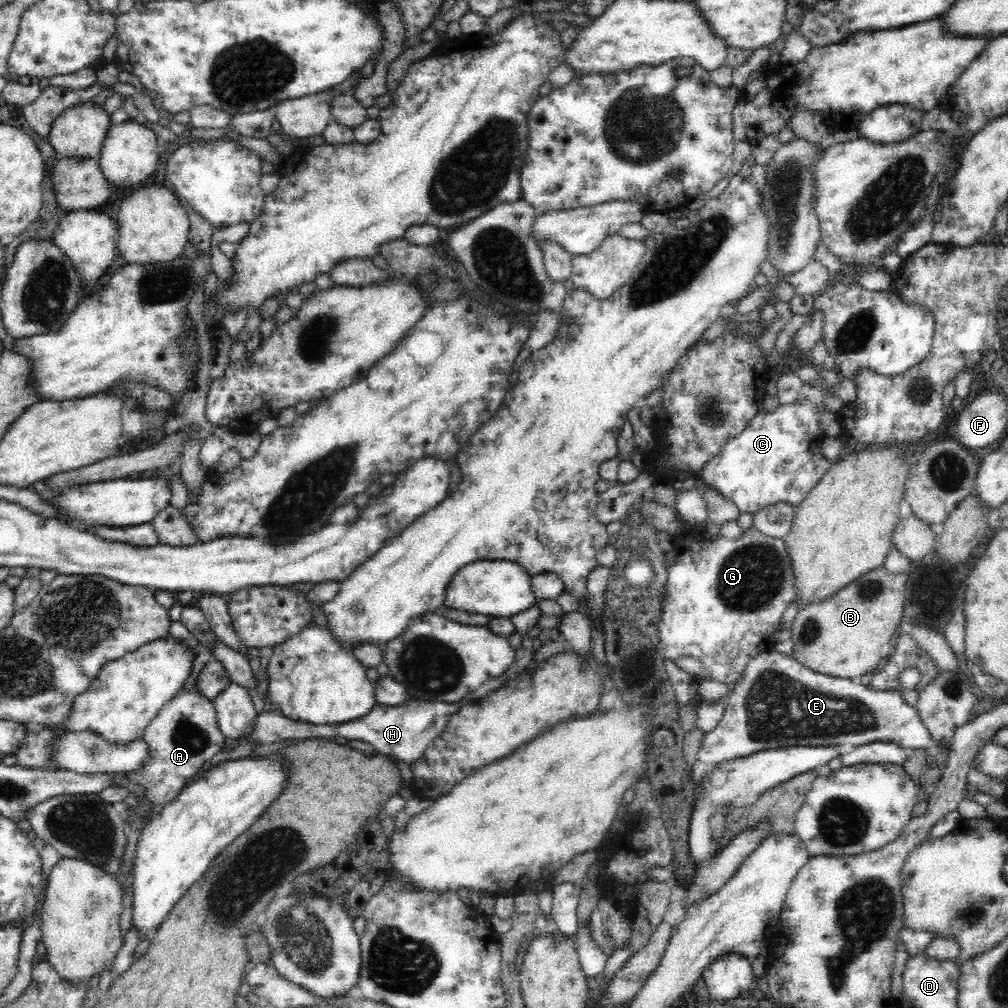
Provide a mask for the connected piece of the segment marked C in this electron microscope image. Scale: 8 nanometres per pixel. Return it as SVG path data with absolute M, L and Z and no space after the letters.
M836 368L832 372L836 372L841 378L834 385L828 386L827 380L823 377L819 381L804 382L798 398L792 404L782 404L774 412L760 410L748 426L740 434L725 442L720 454L702 468L699 477L702 484L729 498L739 508L739 513L749 512L752 515L766 504L776 502L789 502L796 506L801 503L834 463L822 454L820 445L822 438L826 438L827 435L820 429L817 416L823 412L830 412L826 406L826 399L832 396L846 403L856 400L856 387L852 380L840 375L840 371Z

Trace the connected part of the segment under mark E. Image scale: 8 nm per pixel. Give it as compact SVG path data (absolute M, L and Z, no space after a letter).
M773 648L760 651L750 659L742 671L741 679L727 698L726 712L720 723L705 734L697 760L708 768L725 761L762 752L796 746L842 746L860 747L872 742L895 743L902 749L924 749L936 757L940 746L930 738L930 733L920 721L915 707L904 702L900 691L874 690L870 685L856 684L853 680L820 674L800 665L794 657L779 653Z

